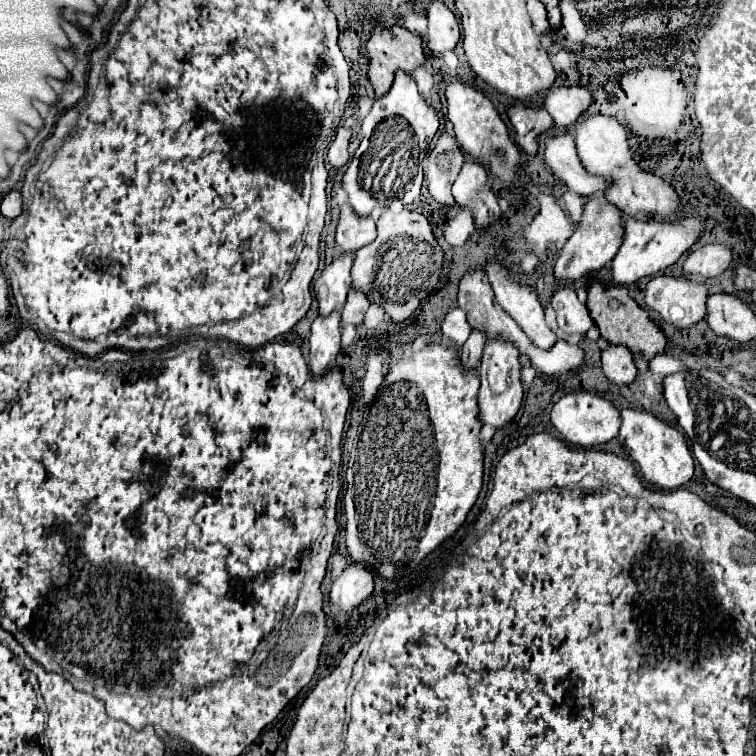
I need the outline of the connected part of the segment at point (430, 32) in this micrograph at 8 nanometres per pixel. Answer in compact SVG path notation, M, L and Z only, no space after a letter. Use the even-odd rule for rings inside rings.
M435 1L427 8L427 19L427 47L433 53L455 49L461 35L455 15L443 3Z

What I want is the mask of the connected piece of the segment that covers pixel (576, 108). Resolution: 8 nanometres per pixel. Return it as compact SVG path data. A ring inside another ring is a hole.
M559 85L547 89L543 107L551 115L557 127L569 127L589 107L591 95L581 85Z

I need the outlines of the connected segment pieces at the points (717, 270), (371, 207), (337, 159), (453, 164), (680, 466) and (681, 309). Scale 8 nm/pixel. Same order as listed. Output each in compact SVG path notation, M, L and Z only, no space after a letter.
M705 245L695 249L687 257L683 271L703 277L717 277L729 269L731 261L733 261L733 253L727 245Z
M395 71L391 89L375 99L371 111L361 121L363 139L343 177L343 189L359 215L371 215L395 197L405 205L419 197L423 183L421 161L427 155L427 147L435 137L437 127L437 111L419 95L413 77L405 71Z
M339 127L335 139L333 139L331 147L329 147L329 153L327 153L329 163L331 163L335 169L343 167L343 165L349 161L349 151L347 151L349 139L351 139L351 131L345 129L345 127Z
M443 133L435 147L429 151L427 167L425 167L425 179L429 193L443 205L453 205L455 199L451 195L451 185L457 179L457 173L461 169L463 153L459 149L459 143L453 133Z
M623 409L621 419L623 423L619 431L619 441L629 453L629 457L639 465L639 471L645 477L645 481L649 481L657 489L677 489L693 477L693 457L689 453L683 433L663 423L649 411Z
M657 275L647 283L645 303L675 327L691 327L707 315L709 291L703 283Z

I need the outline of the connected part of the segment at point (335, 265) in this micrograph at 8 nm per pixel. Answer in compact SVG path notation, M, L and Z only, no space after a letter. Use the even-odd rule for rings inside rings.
M339 253L315 281L313 289L319 301L319 315L327 315L345 305L345 297L351 287L351 265L353 253Z

